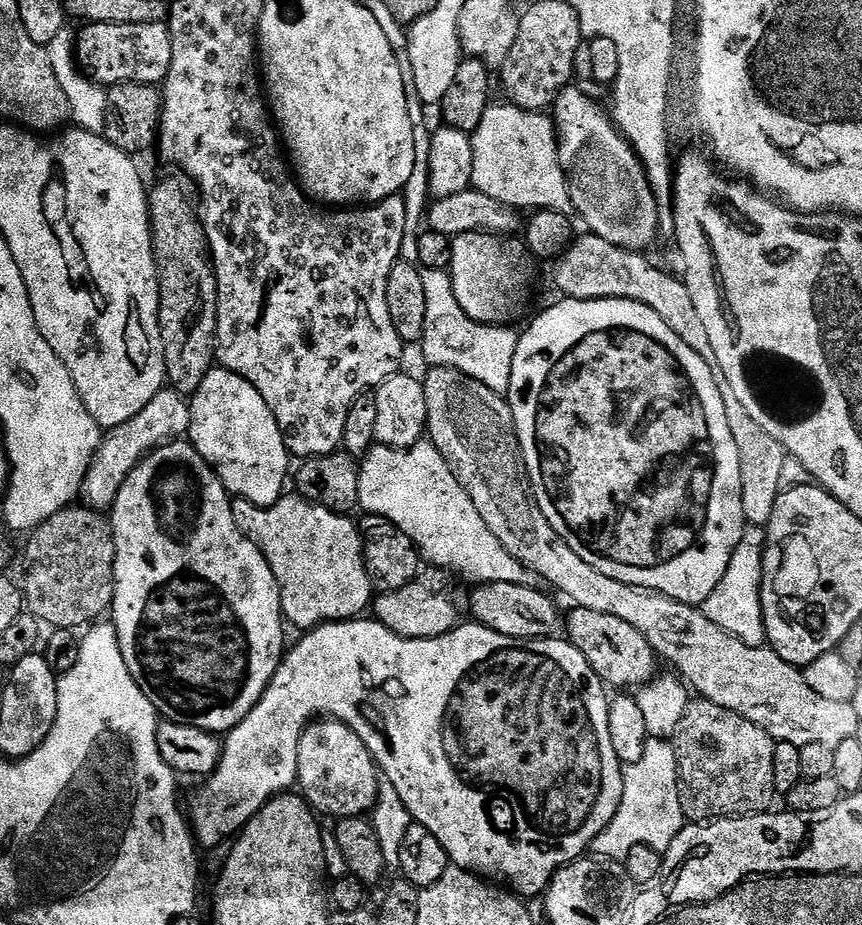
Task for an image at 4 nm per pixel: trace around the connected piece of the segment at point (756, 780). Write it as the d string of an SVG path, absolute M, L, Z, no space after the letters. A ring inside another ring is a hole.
M689 699L684 713L690 716L682 718L682 722L698 722L710 750L714 752L710 758L712 762L708 764L678 762L680 801L685 821L711 822L767 813L773 807L772 799L778 796L774 786L777 741L766 734L766 730L754 726L754 722L746 722L746 718L722 706L714 706L709 700Z

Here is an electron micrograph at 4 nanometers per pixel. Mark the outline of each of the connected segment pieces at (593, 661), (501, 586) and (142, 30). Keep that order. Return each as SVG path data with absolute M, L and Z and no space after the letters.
M573 607L571 611L566 616L566 639L590 662L594 674L598 674L605 685L612 687L613 684L616 690L636 690L657 675L655 650L630 622L622 622L622 618L614 618L614 614L598 614L585 608Z
M494 582L483 586L476 586L472 592L472 616L471 619L478 624L485 624L490 630L494 630L503 636L509 636L515 640L546 640L557 635L562 628L562 612L556 609L556 604L544 592L539 592L539 587L530 584L511 584L510 582Z
M167 23L114 26L89 24L81 27L74 40L76 62L81 72L101 86L114 84L163 85L170 70L172 39Z

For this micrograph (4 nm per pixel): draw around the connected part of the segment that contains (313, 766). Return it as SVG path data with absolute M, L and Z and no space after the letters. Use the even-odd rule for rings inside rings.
M320 718L300 733L296 784L299 795L321 817L364 818L371 813L378 798L381 777L370 750L340 720Z

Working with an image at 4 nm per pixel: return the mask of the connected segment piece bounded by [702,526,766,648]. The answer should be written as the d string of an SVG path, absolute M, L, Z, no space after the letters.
M745 527L742 542L738 542L722 582L714 586L714 594L710 594L708 601L702 605L702 611L710 618L710 622L722 626L722 630L734 634L743 644L749 644L755 648L761 647L766 640L760 601L765 535L764 528Z

